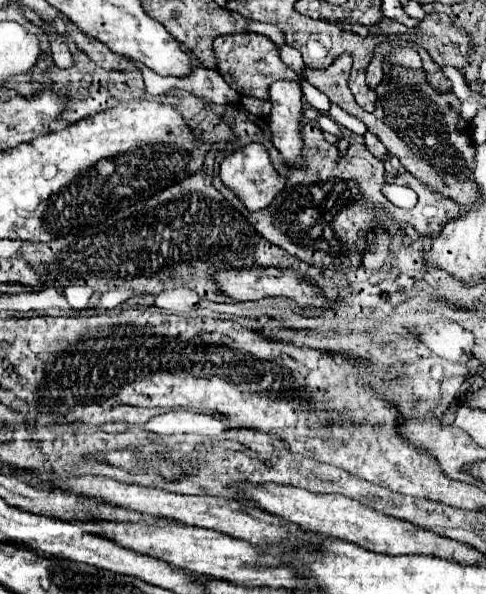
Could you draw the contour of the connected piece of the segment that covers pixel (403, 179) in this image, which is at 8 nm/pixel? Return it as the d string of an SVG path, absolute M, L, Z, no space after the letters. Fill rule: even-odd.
M403 172L395 180L395 184L413 188L419 196L415 212L411 212L411 216L415 216L415 230L419 234L441 232L443 224L447 220L451 220L453 216L457 216L457 212L459 212L459 206L453 200L449 200L449 198L437 194L435 190L427 188L427 184L423 184L421 180L415 180L415 176L411 176L409 172Z

